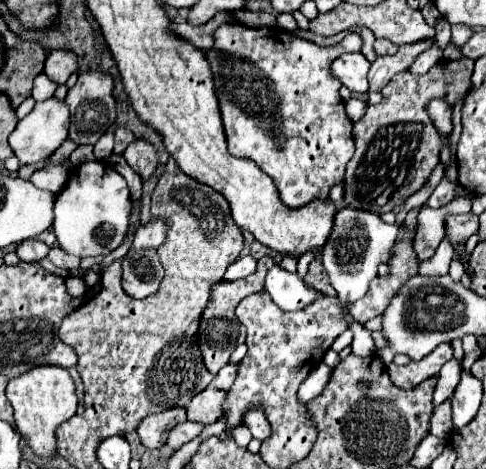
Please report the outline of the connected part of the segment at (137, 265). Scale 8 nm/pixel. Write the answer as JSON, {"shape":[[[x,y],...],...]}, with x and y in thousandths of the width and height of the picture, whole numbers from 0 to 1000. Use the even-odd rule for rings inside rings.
{"shape":[[[292,533],[251,559],[251,614],[272,635],[300,635],[317,627],[333,601],[337,571],[321,533]]]}

